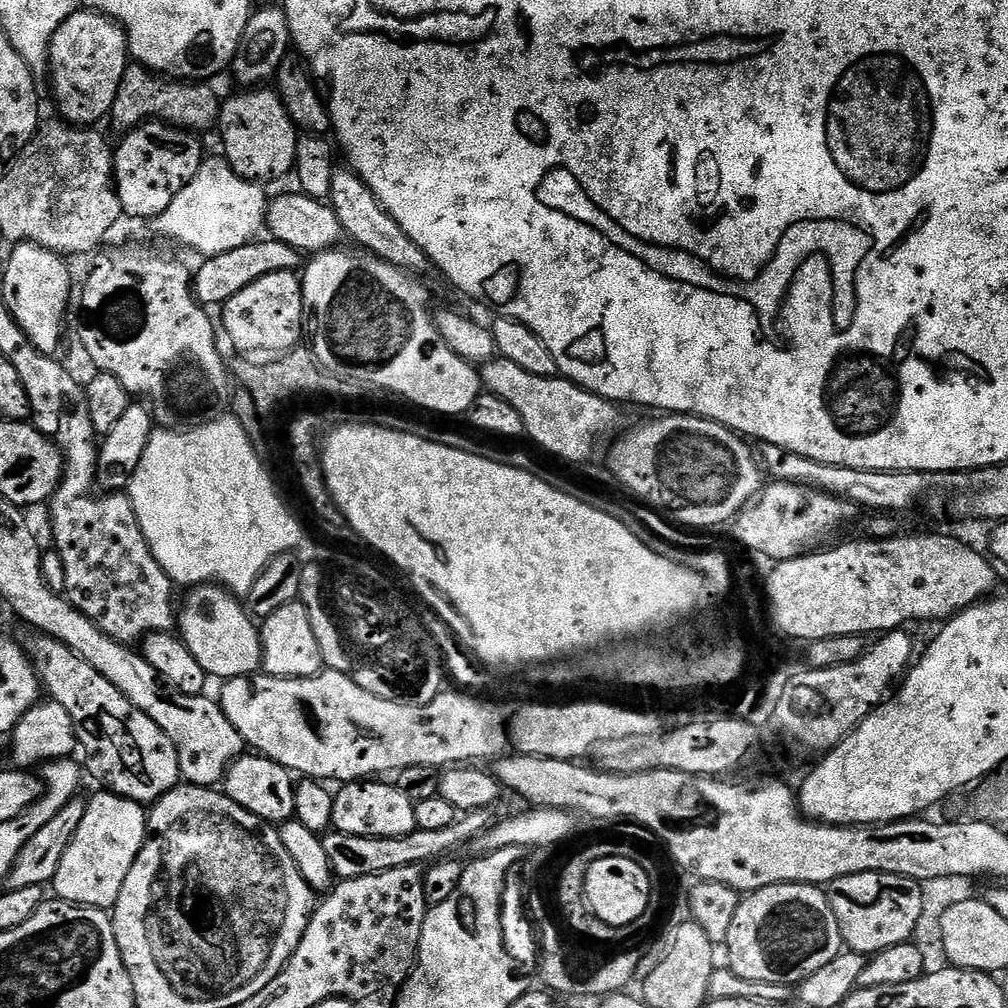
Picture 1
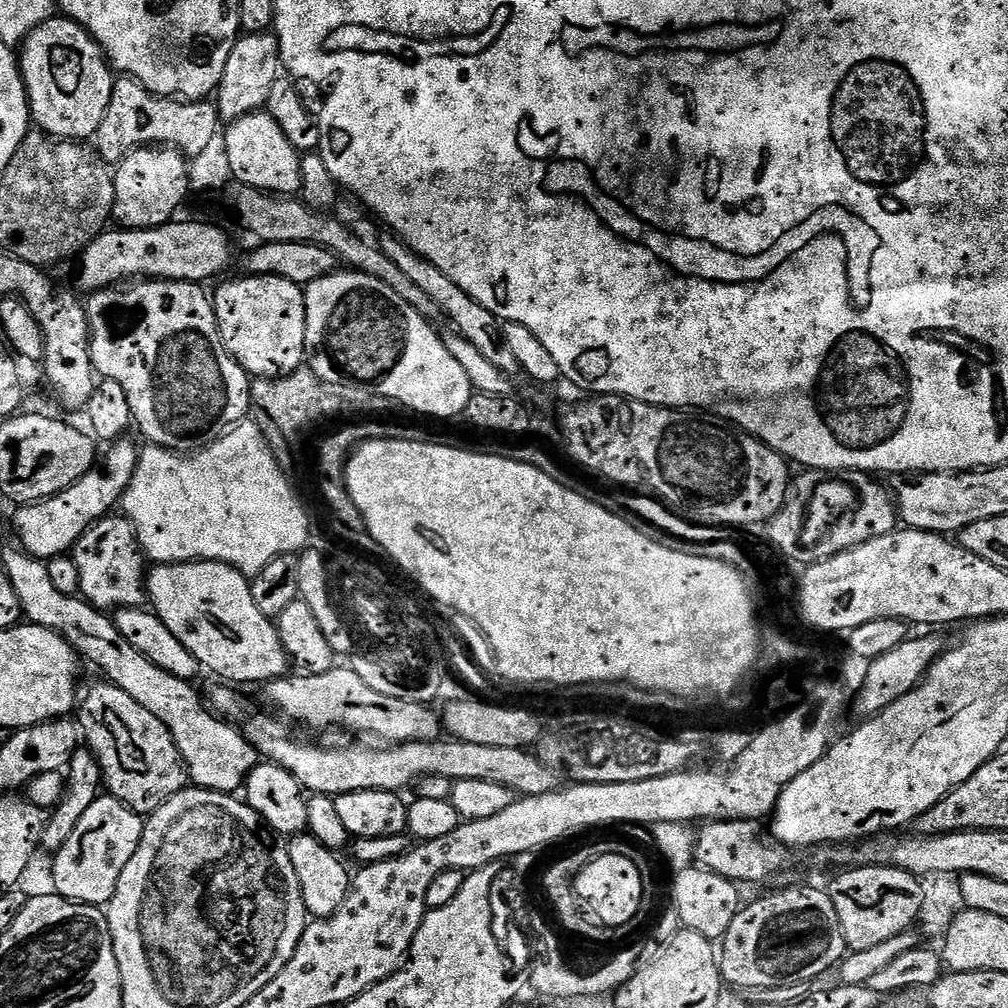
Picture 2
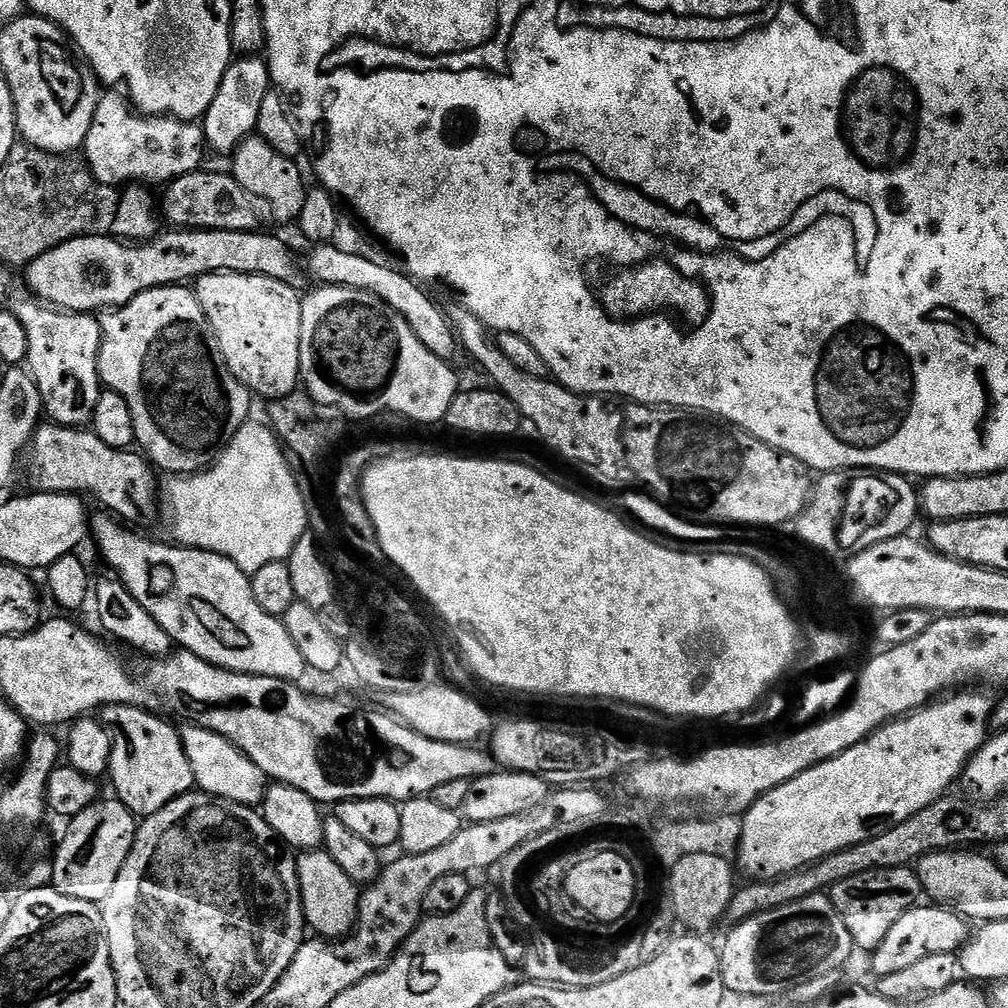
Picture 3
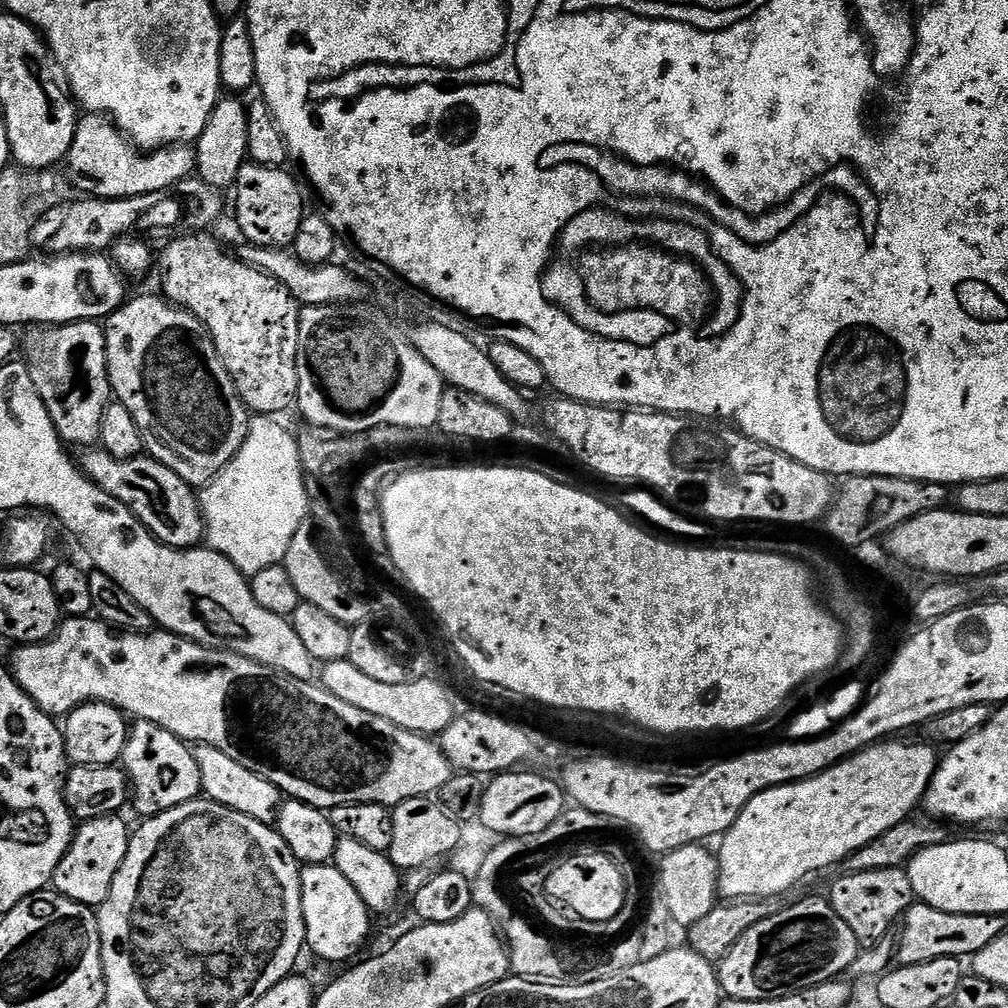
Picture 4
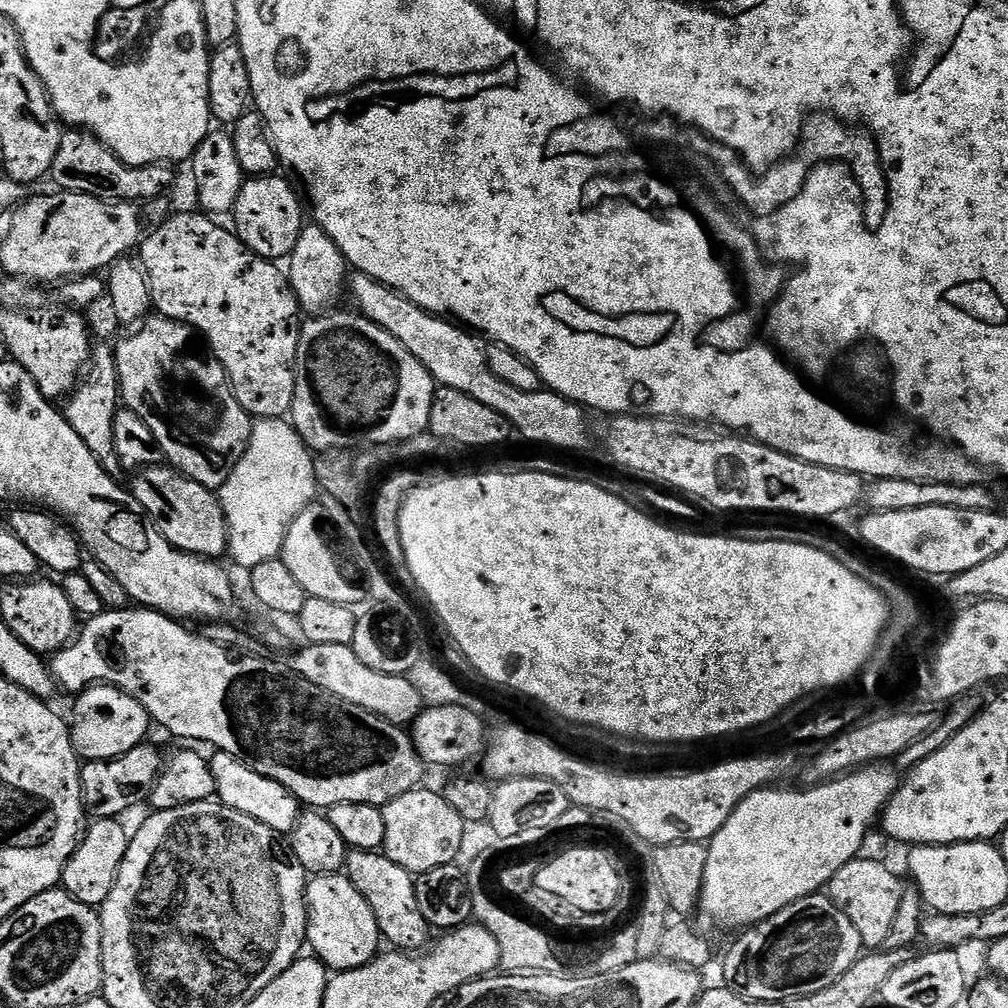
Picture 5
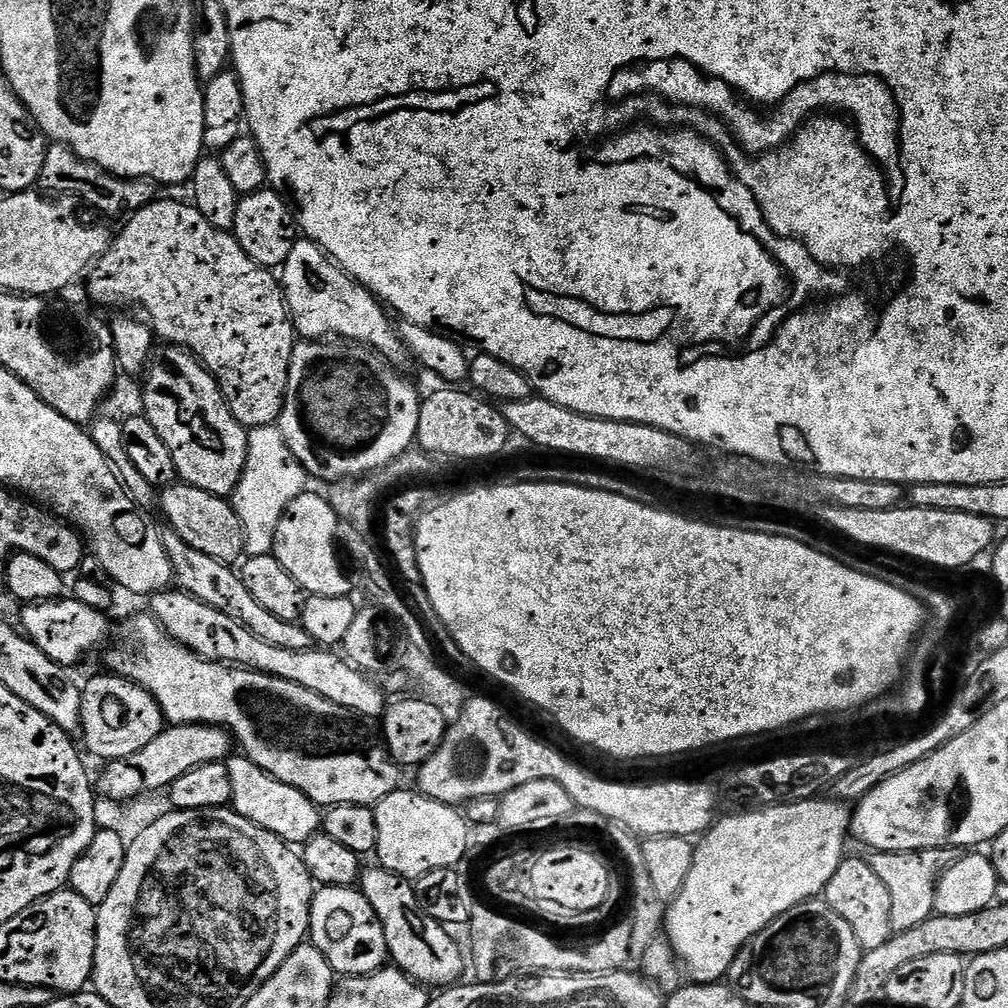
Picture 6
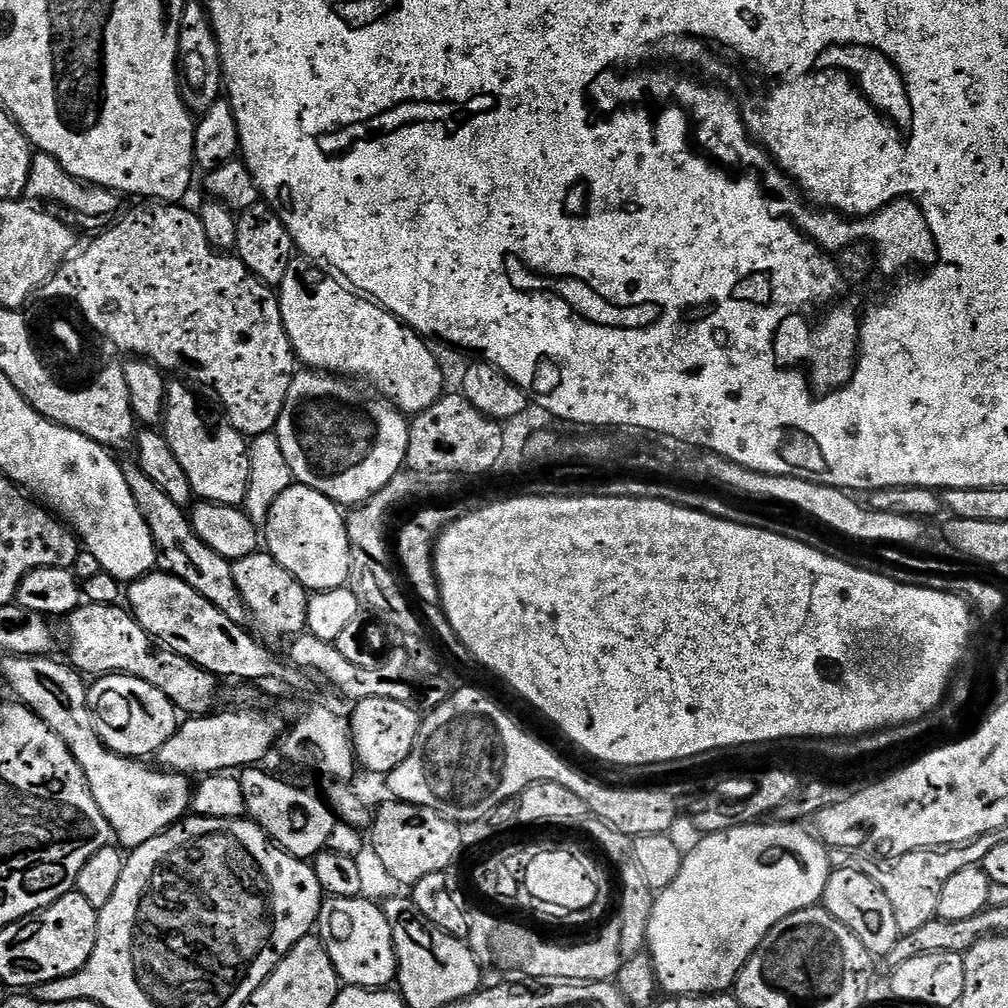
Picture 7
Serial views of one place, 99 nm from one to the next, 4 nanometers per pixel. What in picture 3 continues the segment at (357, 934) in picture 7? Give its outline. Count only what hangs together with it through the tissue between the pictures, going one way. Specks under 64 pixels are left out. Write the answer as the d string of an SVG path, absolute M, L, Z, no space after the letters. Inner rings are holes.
M308 850L296 856L296 873L300 879L300 901L304 903L304 919L320 938L343 938L356 922L356 907L360 904L358 886L346 878L346 870L323 850Z

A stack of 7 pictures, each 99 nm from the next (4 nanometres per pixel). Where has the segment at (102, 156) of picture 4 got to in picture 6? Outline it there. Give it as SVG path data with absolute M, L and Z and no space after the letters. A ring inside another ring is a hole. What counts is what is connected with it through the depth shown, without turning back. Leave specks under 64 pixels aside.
M55 142L49 143L46 150L46 162L42 162L39 187L45 193L55 194L60 198L81 200L82 203L89 204L90 207L97 208L108 216L116 216L120 211L124 211L124 214L137 212L150 206L158 198L157 185L152 181L124 180L121 176L102 170L102 166L94 162L86 162L78 158L78 154L74 154L74 150L70 150L65 144Z

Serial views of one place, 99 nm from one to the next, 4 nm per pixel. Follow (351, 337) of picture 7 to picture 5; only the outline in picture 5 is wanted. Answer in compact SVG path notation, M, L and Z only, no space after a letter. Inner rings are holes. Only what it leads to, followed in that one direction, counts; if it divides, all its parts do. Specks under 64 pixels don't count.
M315 222L305 223L304 229L298 234L298 242L294 242L294 250L287 257L286 275L292 285L301 309L308 314L324 314L335 309L340 295L346 292L346 277L350 272L350 265L344 259L342 250L334 246L334 238L326 234L326 230L319 228Z

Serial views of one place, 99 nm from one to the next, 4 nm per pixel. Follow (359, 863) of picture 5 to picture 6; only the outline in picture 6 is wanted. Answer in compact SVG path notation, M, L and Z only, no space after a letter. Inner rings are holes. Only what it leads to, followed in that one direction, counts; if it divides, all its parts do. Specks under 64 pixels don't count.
M373 866L365 867L358 881L359 891L374 906L374 914L382 922L382 930L386 934L386 946L391 963L405 972L421 985L445 983L444 972L452 972L456 960L460 956L460 948L445 925L439 924L426 910L422 910L416 902L416 889L413 881L390 870Z

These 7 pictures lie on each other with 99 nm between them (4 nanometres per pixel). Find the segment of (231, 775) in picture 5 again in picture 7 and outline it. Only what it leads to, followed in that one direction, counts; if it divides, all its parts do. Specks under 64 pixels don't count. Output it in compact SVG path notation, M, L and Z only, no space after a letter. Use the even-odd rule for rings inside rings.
M263 767L245 768L238 779L242 786L244 801L248 807L247 815L256 821L265 834L280 848L300 860L311 861L318 853L328 847L330 830L338 823L335 815L323 803L320 804L308 792L263 772Z

